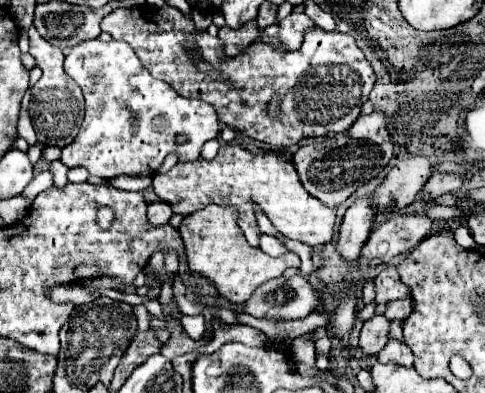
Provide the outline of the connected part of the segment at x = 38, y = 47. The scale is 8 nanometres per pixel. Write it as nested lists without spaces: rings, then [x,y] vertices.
[[[34,25],[28,30],[29,53],[35,57],[37,65],[43,69],[43,77],[31,87],[31,105],[29,115],[37,139],[45,145],[59,145],[65,147],[73,141],[79,131],[83,119],[83,95],[79,85],[63,71],[63,51],[51,43],[47,43],[35,29]]]

